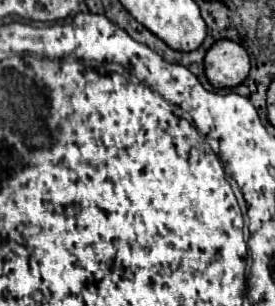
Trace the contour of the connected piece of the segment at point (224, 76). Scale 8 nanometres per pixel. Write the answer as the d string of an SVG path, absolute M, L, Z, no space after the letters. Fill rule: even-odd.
M229 39L213 43L205 55L205 75L215 89L241 85L249 75L247 51Z

